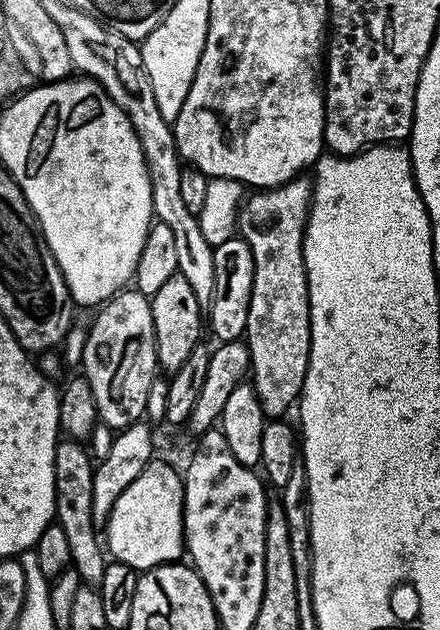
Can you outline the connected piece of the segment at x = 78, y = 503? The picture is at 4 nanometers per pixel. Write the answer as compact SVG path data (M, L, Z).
M78 439L59 440L54 452L54 516L68 539L70 565L85 584L97 587L100 579L104 579L104 567L108 563L108 557L100 544L99 534L98 537L94 534L96 526L92 519L93 478L94 465L87 446Z

